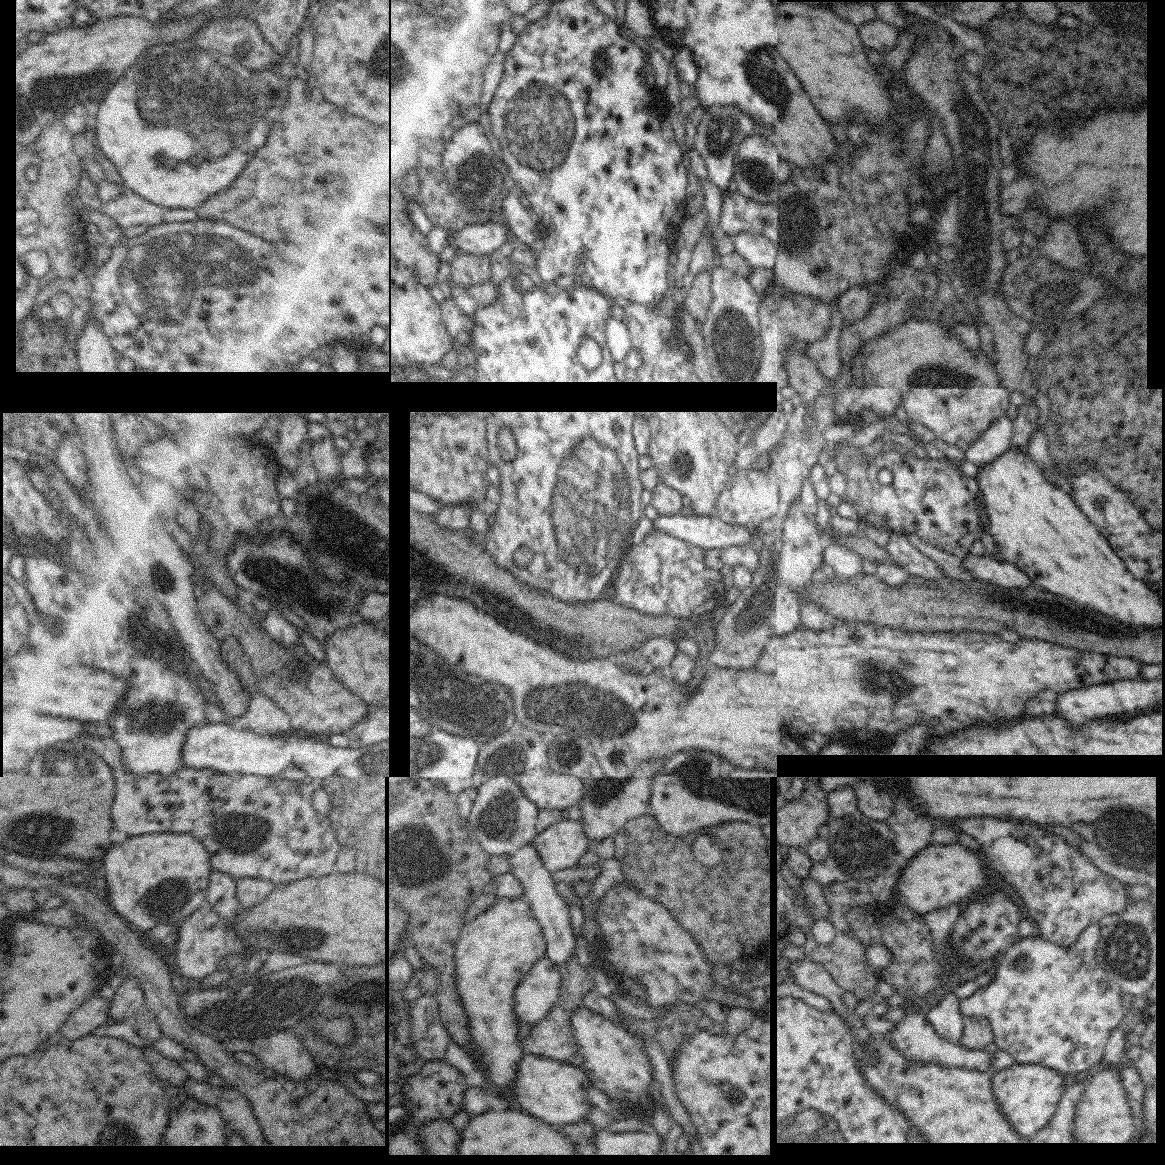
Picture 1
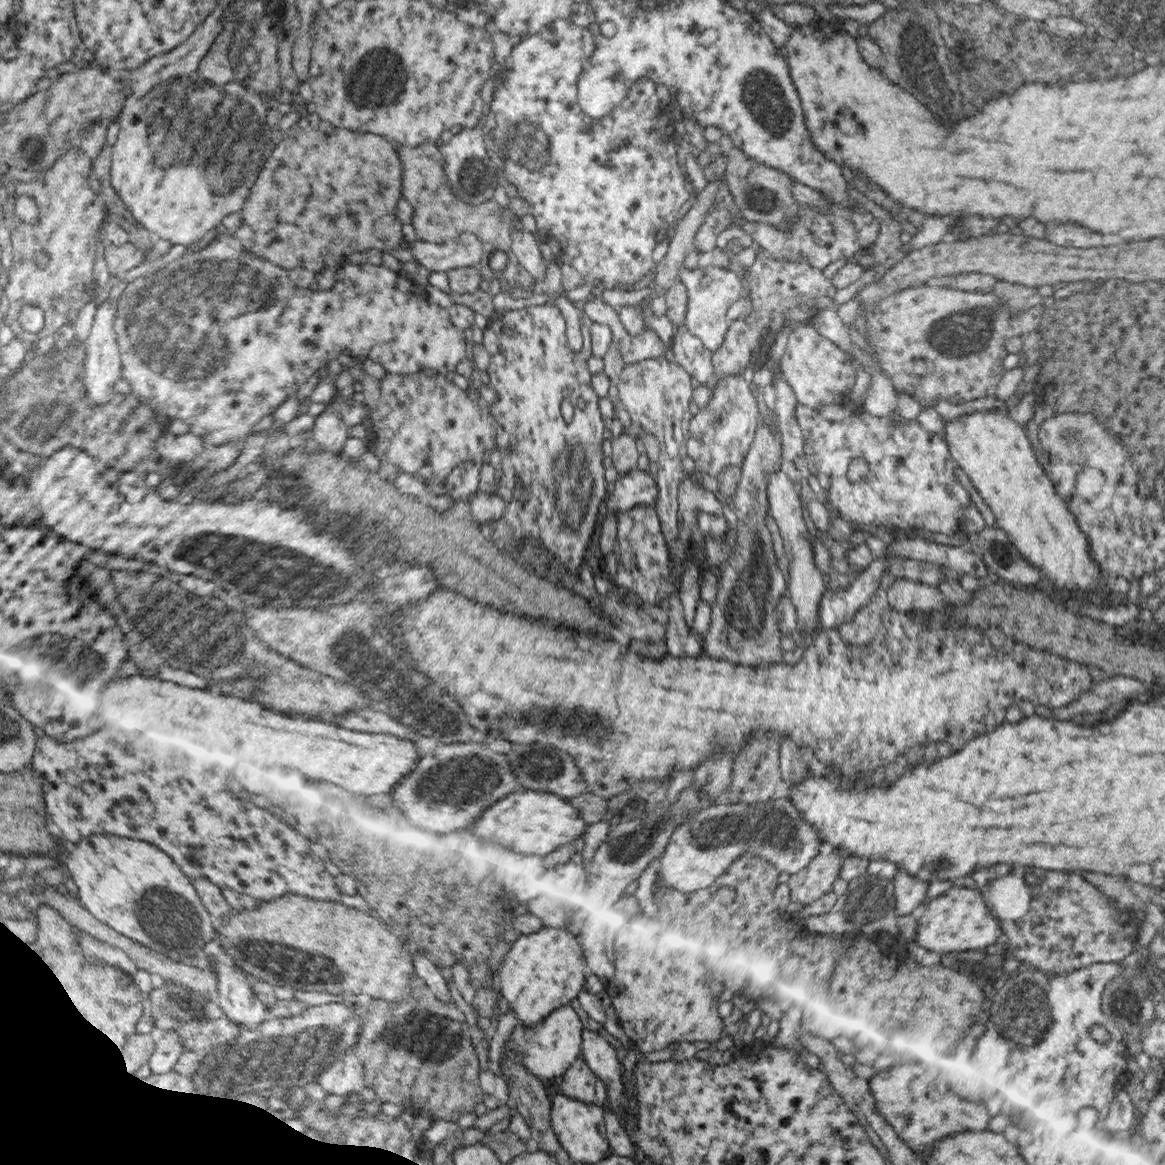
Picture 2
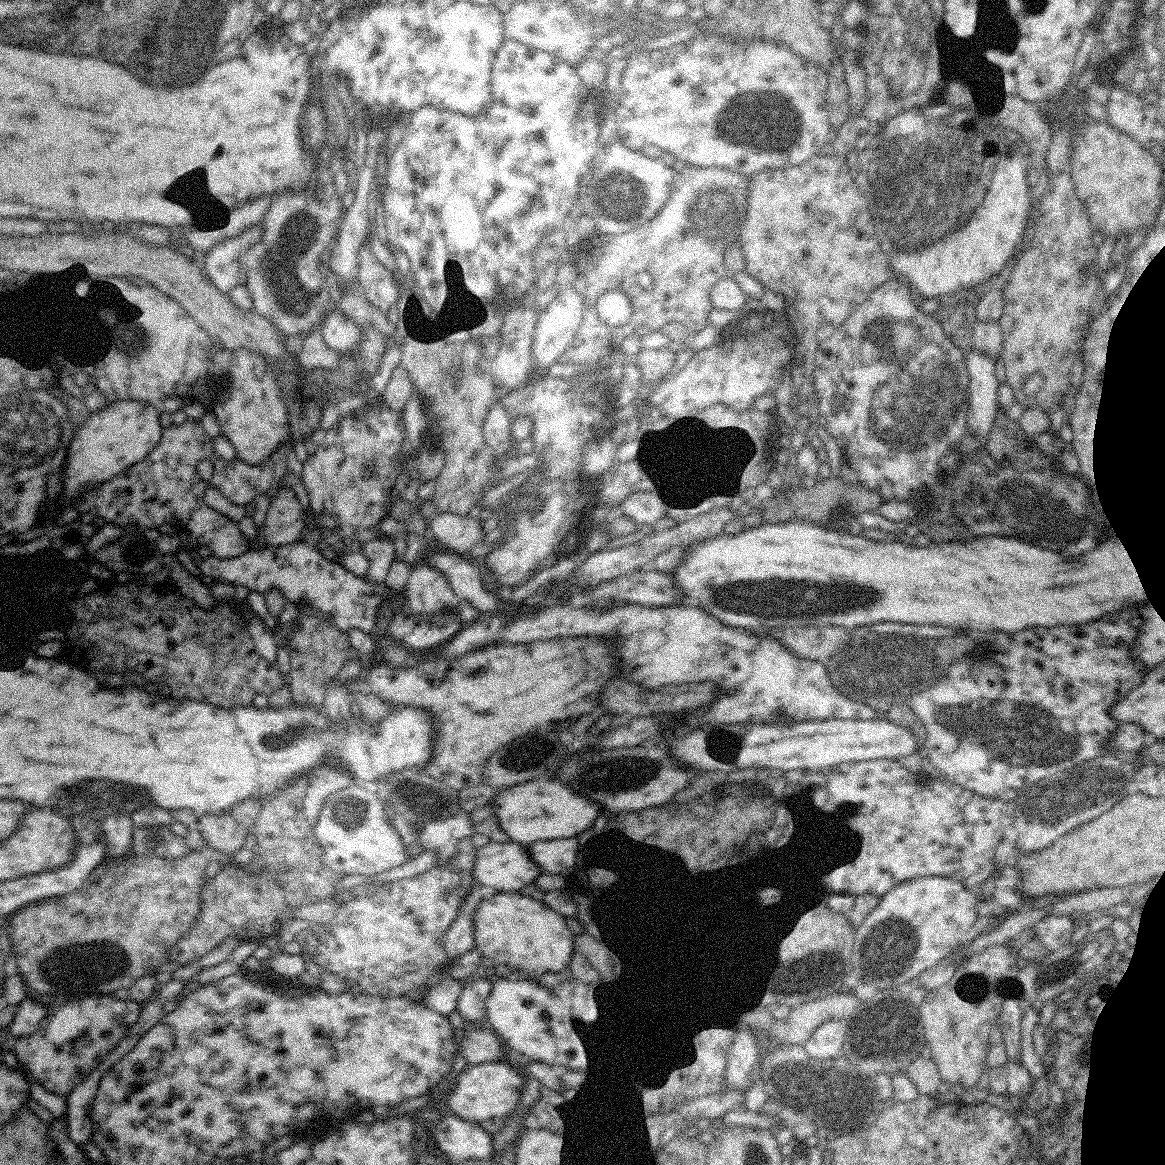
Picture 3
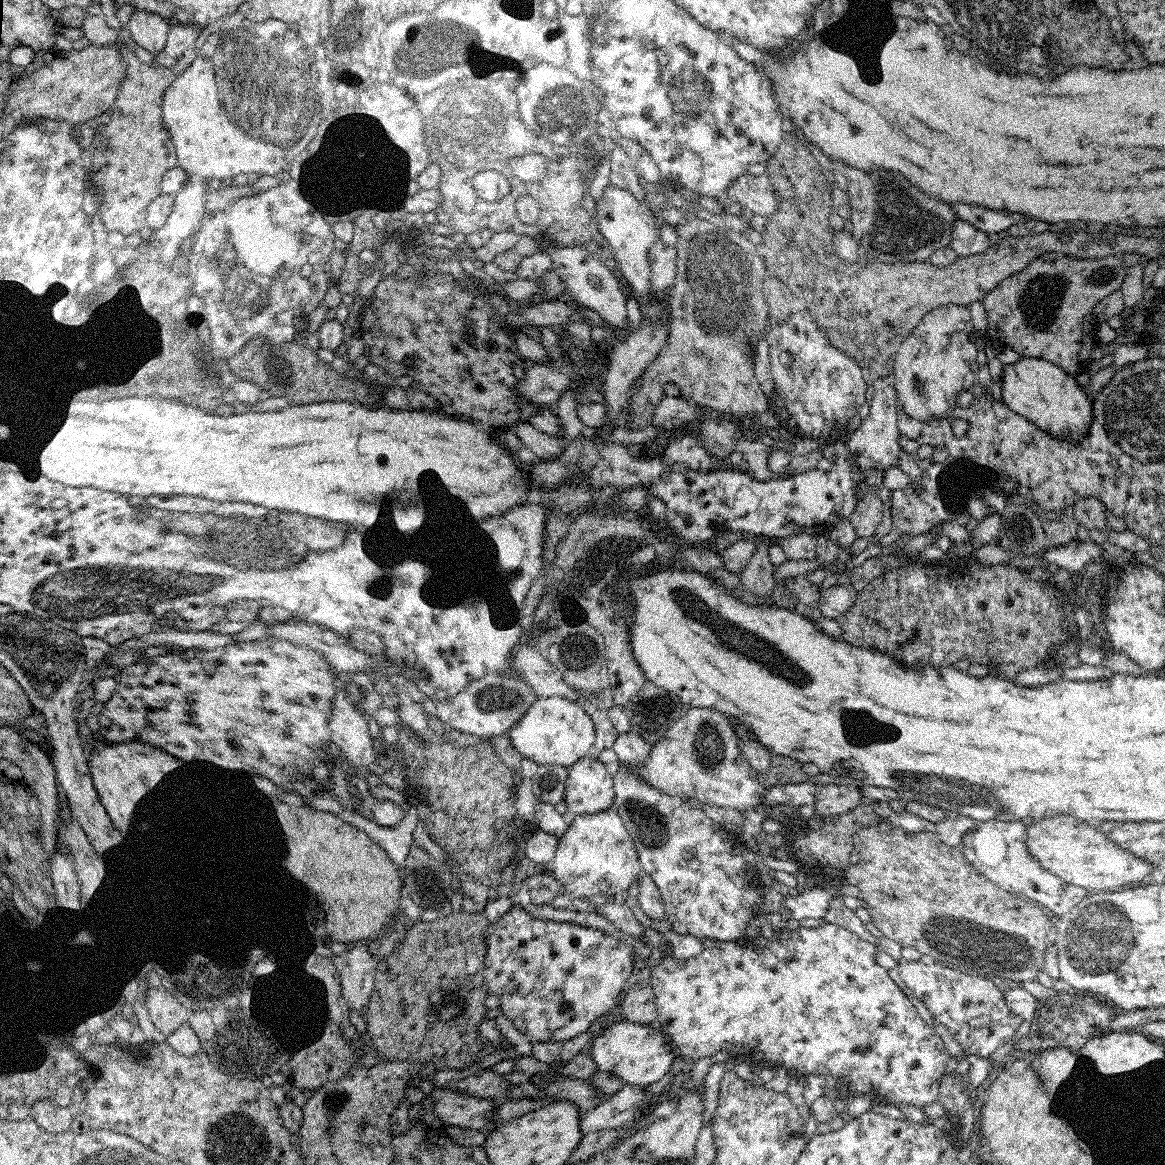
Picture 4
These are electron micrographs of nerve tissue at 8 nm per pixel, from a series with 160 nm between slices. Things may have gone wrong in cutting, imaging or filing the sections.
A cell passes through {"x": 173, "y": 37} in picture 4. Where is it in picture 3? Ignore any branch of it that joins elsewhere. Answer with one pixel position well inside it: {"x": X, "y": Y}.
{"x": 1024, "y": 118}

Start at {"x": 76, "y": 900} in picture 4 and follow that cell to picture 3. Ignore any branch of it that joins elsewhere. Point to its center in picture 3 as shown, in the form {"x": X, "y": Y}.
{"x": 1009, "y": 1016}

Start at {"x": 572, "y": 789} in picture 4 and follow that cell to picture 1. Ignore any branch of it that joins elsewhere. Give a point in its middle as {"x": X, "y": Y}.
{"x": 563, "y": 845}

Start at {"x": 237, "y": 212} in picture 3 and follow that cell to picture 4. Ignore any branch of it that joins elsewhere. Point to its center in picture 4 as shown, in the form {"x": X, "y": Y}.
{"x": 992, "y": 222}

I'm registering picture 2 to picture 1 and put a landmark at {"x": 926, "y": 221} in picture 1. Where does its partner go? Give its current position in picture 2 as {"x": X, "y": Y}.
{"x": 915, "y": 208}

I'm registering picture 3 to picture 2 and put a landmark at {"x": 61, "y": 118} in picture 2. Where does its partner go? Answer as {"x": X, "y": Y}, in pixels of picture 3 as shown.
{"x": 1079, "y": 150}

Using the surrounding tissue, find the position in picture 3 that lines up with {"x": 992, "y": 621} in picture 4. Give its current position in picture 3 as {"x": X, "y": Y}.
{"x": 144, "y": 627}

